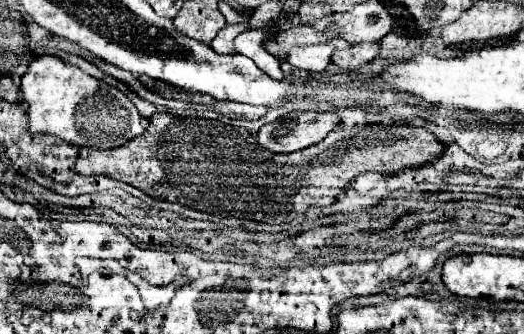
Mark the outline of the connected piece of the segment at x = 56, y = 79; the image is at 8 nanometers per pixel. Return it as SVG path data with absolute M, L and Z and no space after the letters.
M55 55L35 57L29 71L21 77L23 99L29 105L29 127L33 133L53 133L79 147L113 149L145 131L145 123L127 97L115 85L83 73Z

